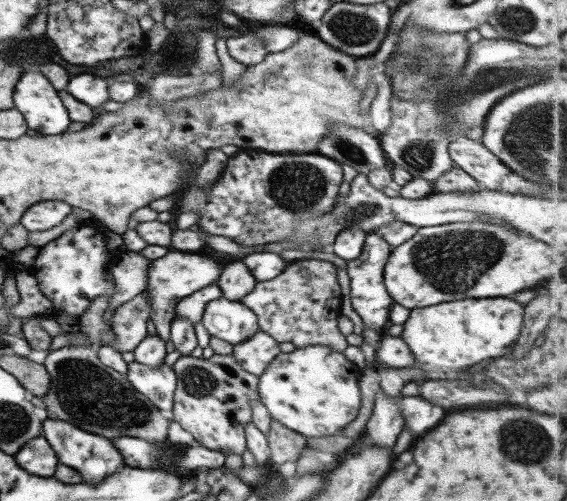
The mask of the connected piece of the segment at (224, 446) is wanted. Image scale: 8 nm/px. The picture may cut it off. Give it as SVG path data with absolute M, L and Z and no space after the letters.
M217 355L208 359L181 356L173 367L177 377L174 393L174 420L201 446L227 454L242 455L246 450L245 426L251 422L249 399L260 400L259 376L245 371L232 355Z

